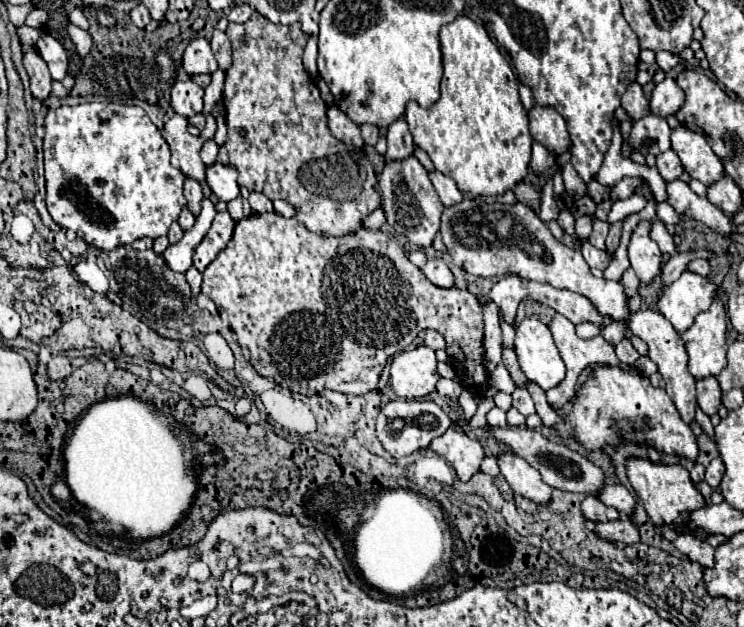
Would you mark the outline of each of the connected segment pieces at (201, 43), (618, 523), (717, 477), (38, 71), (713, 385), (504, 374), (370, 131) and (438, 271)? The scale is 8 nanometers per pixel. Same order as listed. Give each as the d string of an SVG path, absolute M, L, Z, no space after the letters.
M194 38L182 58L182 68L192 76L192 74L212 74L216 72L218 64L214 60L214 54L210 50L210 42L206 38Z
M618 518L614 522L596 524L596 532L600 538L610 542L624 542L624 544L636 544L640 542L640 532L628 518Z
M714 458L714 460L710 462L710 466L706 468L706 478L704 478L704 482L708 482L712 488L716 488L716 486L720 484L722 476L724 476L724 464L722 464L720 458Z
M26 46L24 68L26 68L28 76L30 76L30 90L32 90L34 98L46 100L50 96L52 76L48 72L46 62L40 58L40 54L38 54L38 50L34 46Z
M714 376L696 380L696 390L698 390L698 406L700 406L708 416L712 416L712 414L718 410L720 402L722 402L722 392L720 392L718 380L716 380Z
M498 364L498 366L496 366L496 370L490 374L490 380L492 380L492 384L494 384L500 392L512 394L512 392L516 390L516 384L512 382L512 378L510 378L508 370L504 368L504 364Z
M364 124L364 126L360 126L360 130L362 130L362 138L364 138L364 142L370 144L370 146L374 146L376 140L378 140L378 136L380 136L378 128L372 126L372 124Z
M432 258L426 262L426 266L422 268L422 272L426 274L426 278L440 286L440 288L452 288L454 286L454 276L450 272L450 268L444 264L442 258Z

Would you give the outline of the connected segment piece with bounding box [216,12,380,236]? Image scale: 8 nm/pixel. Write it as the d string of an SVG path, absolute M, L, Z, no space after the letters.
M254 12L244 24L228 24L226 36L232 42L232 66L226 70L222 98L228 140L220 146L216 162L234 166L238 170L238 184L246 186L250 192L262 192L270 200L290 202L296 208L296 218L306 224L310 232L324 236L344 236L356 232L364 218L380 206L376 174L362 150L356 154L356 148L336 142L328 130L328 120L324 118L328 106L302 64L308 34L300 30L298 22L288 26L272 24L268 18Z

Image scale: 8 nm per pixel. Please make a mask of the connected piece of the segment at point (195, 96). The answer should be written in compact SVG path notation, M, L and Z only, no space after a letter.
M178 80L170 92L170 106L174 108L174 112L190 118L190 116L202 112L204 90L192 80L184 80L184 82Z

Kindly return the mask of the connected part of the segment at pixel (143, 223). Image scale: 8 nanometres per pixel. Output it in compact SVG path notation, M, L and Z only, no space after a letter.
M92 102L92 104L76 104L76 106L60 106L56 110L50 110L44 120L44 168L46 168L46 206L50 216L56 224L60 224L64 230L72 230L78 238L86 240L90 246L100 250L114 250L116 246L132 244L138 238L158 238L166 236L168 228L174 220L178 220L180 210L186 206L186 198L182 196L182 184L184 174L170 164L170 150L160 134L160 130L152 124L152 120L146 116L146 112L138 106L122 106L122 104L106 104L106 102Z

